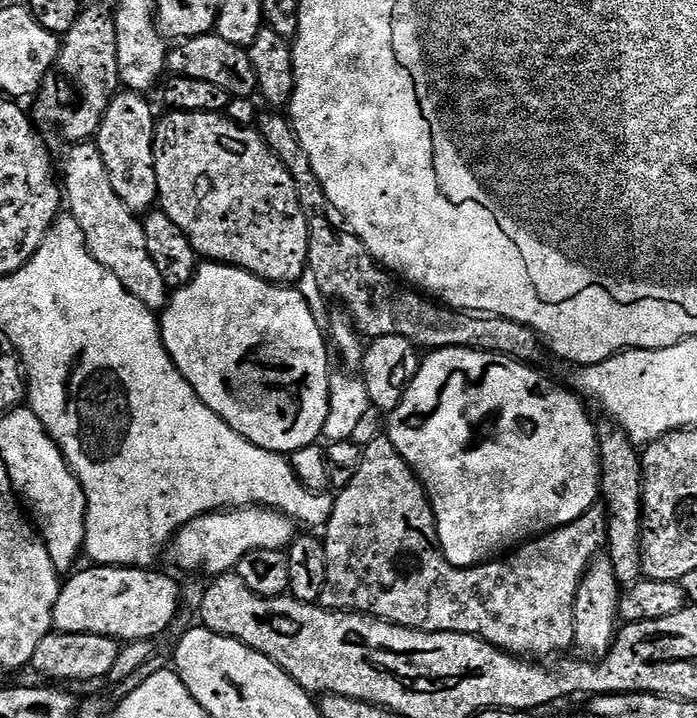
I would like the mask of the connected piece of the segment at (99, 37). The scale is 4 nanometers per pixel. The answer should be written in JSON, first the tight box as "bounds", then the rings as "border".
{"bounds":[34,7,122,142],"border":[[[85,7],[81,11],[78,22],[74,22],[74,26],[70,26],[68,33],[63,36],[60,42],[60,53],[52,68],[48,72],[48,77],[44,79],[43,84],[40,85],[40,91],[36,93],[34,97],[34,103],[36,103],[36,116],[34,112],[34,120],[37,125],[43,126],[45,124],[48,128],[57,128],[66,139],[72,140],[71,142],[88,142],[95,137],[96,133],[100,130],[100,123],[102,118],[106,114],[106,110],[110,106],[113,96],[117,92],[121,91],[122,85],[120,82],[120,75],[118,74],[118,34],[116,33],[116,18],[111,11],[103,12],[100,8],[88,8]]]}

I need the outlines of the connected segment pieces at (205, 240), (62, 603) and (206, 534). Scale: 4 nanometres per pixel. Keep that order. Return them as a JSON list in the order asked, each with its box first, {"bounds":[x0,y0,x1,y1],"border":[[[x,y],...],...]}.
[{"bounds":[154,110,308,286],"border":[[[175,110],[161,115],[156,126],[156,141],[154,142],[154,170],[158,174],[158,204],[170,218],[174,218],[174,226],[190,238],[197,257],[208,262],[231,264],[234,268],[241,268],[272,284],[292,286],[308,267],[308,223],[306,214],[302,214],[302,206],[298,202],[298,190],[294,186],[294,178],[280,163],[268,148],[268,143],[260,137],[255,127],[243,128],[229,120],[227,115],[219,112],[178,112]]]},{"bounds":[52,567,180,642],"border":[[[87,567],[73,571],[61,583],[52,611],[55,631],[102,634],[121,642],[152,642],[175,622],[180,608],[180,588],[166,573],[152,568]]]},{"bounds":[172,506,298,574],"border":[[[245,506],[229,508],[219,512],[207,512],[204,516],[194,518],[172,537],[172,560],[188,572],[201,568],[211,574],[223,574],[233,571],[242,554],[250,550],[284,550],[296,539],[298,525],[289,516],[283,516],[273,508]]]}]

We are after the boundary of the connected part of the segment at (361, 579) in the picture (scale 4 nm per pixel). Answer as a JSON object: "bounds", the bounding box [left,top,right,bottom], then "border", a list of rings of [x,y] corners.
{"bounds":[319,434,608,658],"border":[[[387,434],[376,436],[372,442],[362,448],[360,453],[360,465],[350,478],[346,487],[335,493],[336,501],[331,501],[330,511],[323,525],[322,539],[324,542],[324,553],[326,554],[326,586],[319,598],[322,608],[331,608],[334,612],[359,612],[365,616],[375,616],[377,620],[388,620],[392,624],[401,624],[403,628],[413,628],[419,632],[461,632],[478,636],[487,644],[495,648],[502,648],[505,652],[511,652],[521,658],[544,658],[540,656],[552,656],[555,652],[564,652],[573,647],[576,635],[574,634],[574,602],[578,594],[578,586],[588,565],[597,559],[605,551],[608,543],[608,509],[603,503],[597,502],[592,505],[582,518],[570,522],[566,526],[556,528],[553,532],[543,533],[517,547],[511,553],[512,564],[505,558],[490,560],[486,564],[476,564],[473,568],[456,568],[444,557],[440,550],[440,540],[436,536],[436,519],[432,513],[432,504],[424,488],[420,485],[420,479],[412,473],[412,468],[396,452],[394,442],[390,442]]]}

